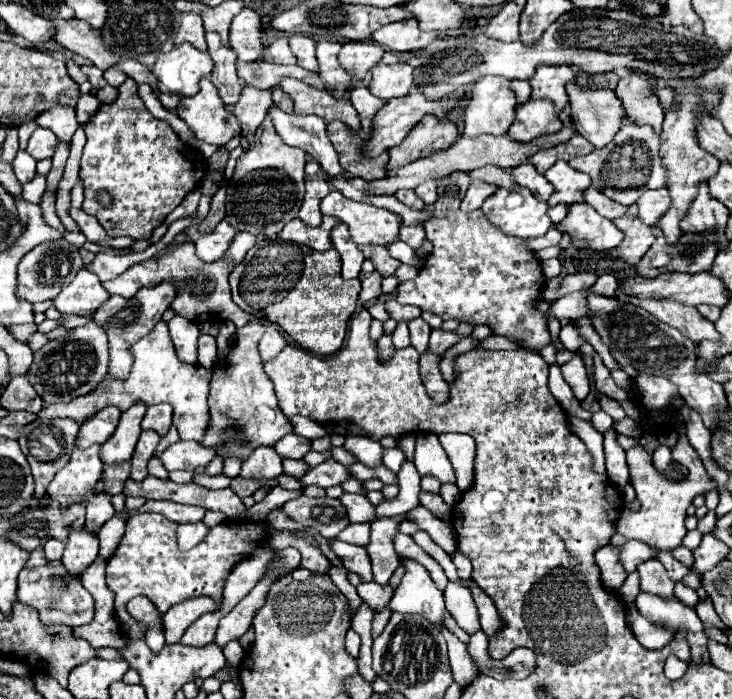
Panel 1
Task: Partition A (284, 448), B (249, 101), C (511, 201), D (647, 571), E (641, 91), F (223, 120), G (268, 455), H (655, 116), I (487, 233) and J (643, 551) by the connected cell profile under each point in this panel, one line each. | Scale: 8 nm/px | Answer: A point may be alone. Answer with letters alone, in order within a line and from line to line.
A
B
C
D
E H
F
G
I
J

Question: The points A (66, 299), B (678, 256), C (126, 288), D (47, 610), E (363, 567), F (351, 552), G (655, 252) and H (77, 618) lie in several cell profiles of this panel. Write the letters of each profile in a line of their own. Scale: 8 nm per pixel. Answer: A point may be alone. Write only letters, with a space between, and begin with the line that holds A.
A
B G
C
D H
E F

